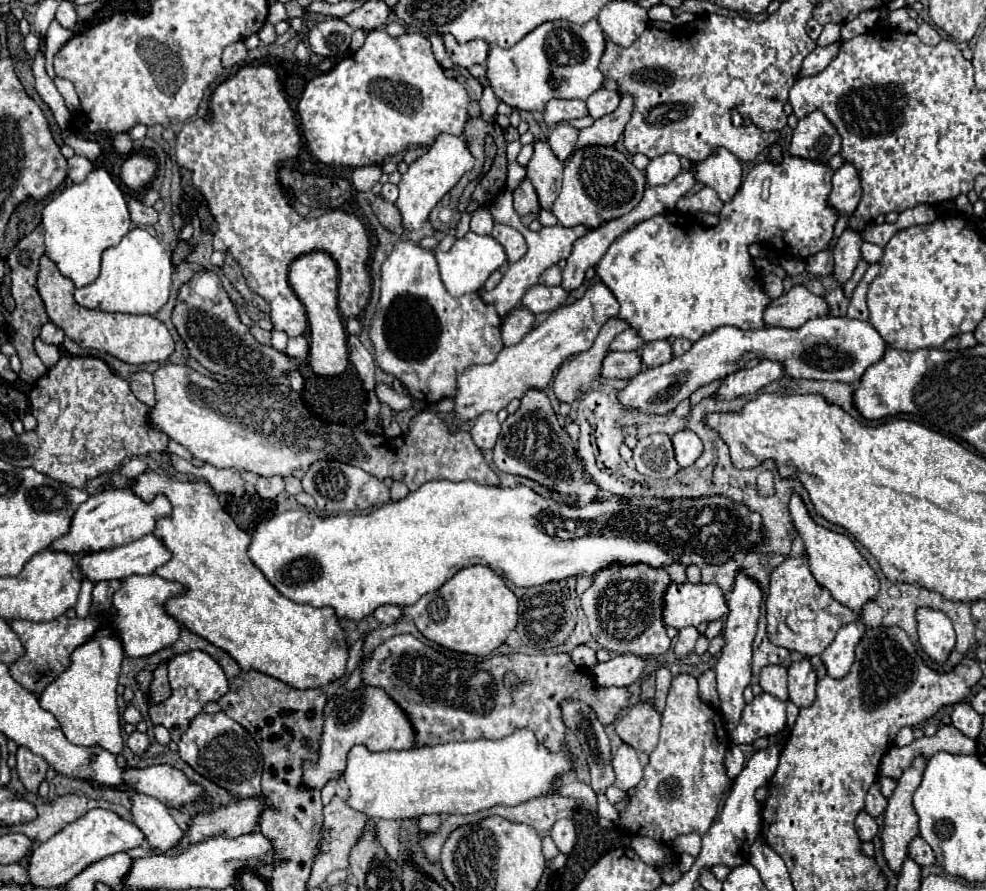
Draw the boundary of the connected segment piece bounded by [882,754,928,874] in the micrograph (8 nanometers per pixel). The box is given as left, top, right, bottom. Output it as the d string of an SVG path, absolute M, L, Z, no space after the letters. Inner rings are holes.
M922 754L912 760L912 766L906 768L904 774L896 780L898 784L896 784L892 796L888 798L888 806L886 806L886 812L884 812L882 856L884 856L886 864L888 864L888 868L890 868L892 872L896 872L896 874L900 872L902 862L904 862L904 858L906 858L906 854L908 854L908 844L920 834L920 830L918 830L918 814L916 814L914 804L912 804L912 794L914 794L914 790L916 790L916 788L920 786L920 782L922 782L922 772L924 772L924 768L926 768L926 762L928 762L928 758L922 756Z

